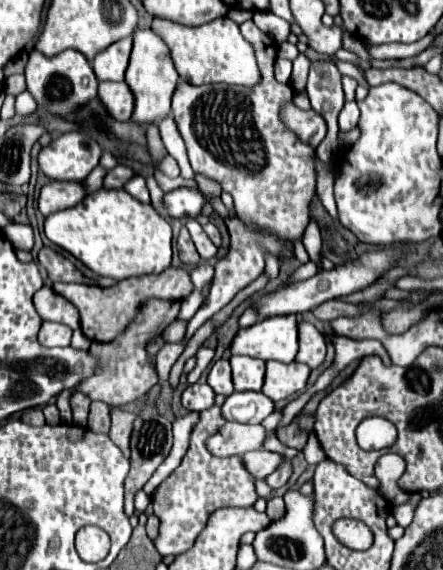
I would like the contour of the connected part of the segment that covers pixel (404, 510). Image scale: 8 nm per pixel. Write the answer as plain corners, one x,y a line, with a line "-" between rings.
414,492
414,494
408,496
408,502
404,502
404,504
400,504
400,506
394,506
394,508
392,508
392,514
394,514
396,522
398,522
402,528
410,526
410,520
414,518
414,510
416,510
416,506
418,506
420,500
422,500
422,496
420,496
418,492

